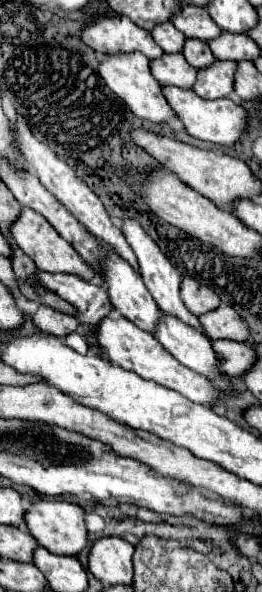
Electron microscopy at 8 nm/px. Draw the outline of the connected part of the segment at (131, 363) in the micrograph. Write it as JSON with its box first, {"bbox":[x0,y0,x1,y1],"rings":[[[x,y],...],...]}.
{"bbox":[94,317,218,405],"rings":[[[104,317],[96,325],[94,333],[96,333],[96,339],[98,339],[100,353],[104,353],[112,363],[142,375],[144,379],[156,381],[158,385],[162,385],[166,389],[174,389],[174,391],[178,391],[180,395],[188,397],[194,403],[210,405],[210,403],[214,403],[218,399],[216,387],[212,387],[206,377],[202,377],[200,373],[184,367],[182,363],[176,363],[176,359],[172,359],[172,355],[168,355],[168,351],[164,351],[164,347],[160,347],[158,339],[152,333],[142,331],[132,321],[128,321],[124,317],[120,317],[120,319]]]}

